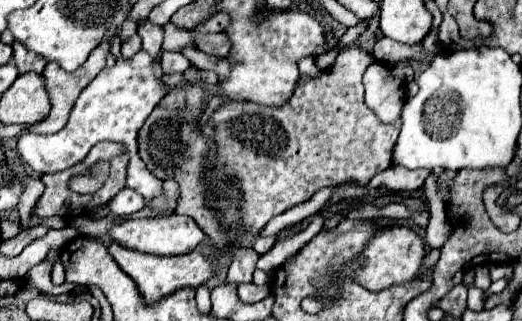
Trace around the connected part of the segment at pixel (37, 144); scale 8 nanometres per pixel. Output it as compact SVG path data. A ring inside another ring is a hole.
M140 50L132 60L118 58L112 70L102 70L80 92L76 104L70 112L70 120L60 132L56 132L56 134L24 132L18 138L16 148L18 148L18 154L22 156L22 160L32 170L36 170L40 174L50 174L50 172L66 170L66 168L78 164L80 160L84 160L88 150L96 142L102 142L102 140L118 142L126 148L126 152L130 156L126 186L136 190L138 194L142 194L148 202L160 198L162 196L162 182L156 176L152 176L152 172L148 172L148 168L142 164L142 160L138 156L138 144L136 144L140 124L144 124L144 120L148 118L148 112L152 112L152 108L166 94L162 82L154 76L152 64L154 64L152 56L144 50Z

